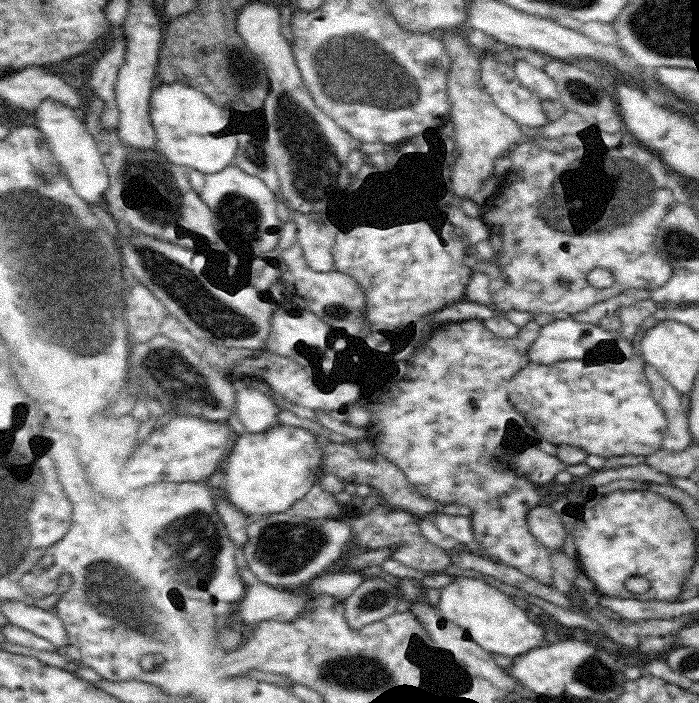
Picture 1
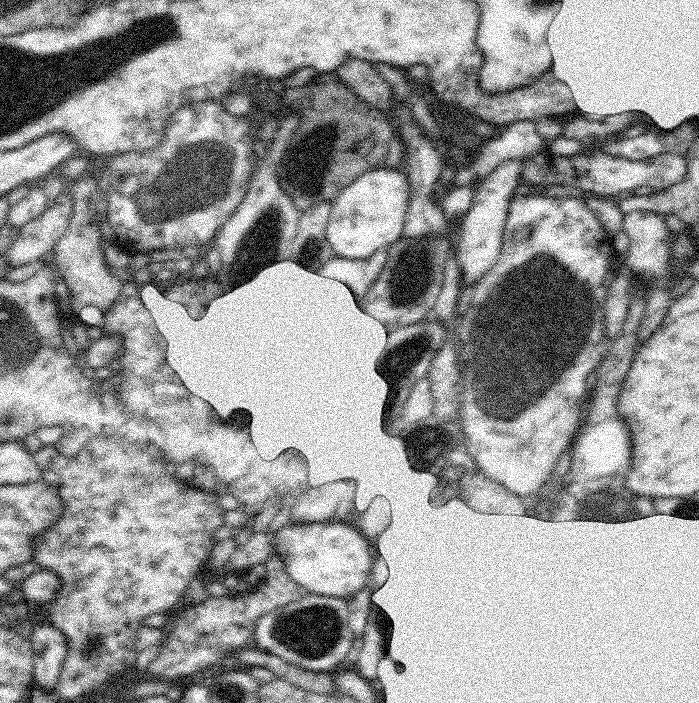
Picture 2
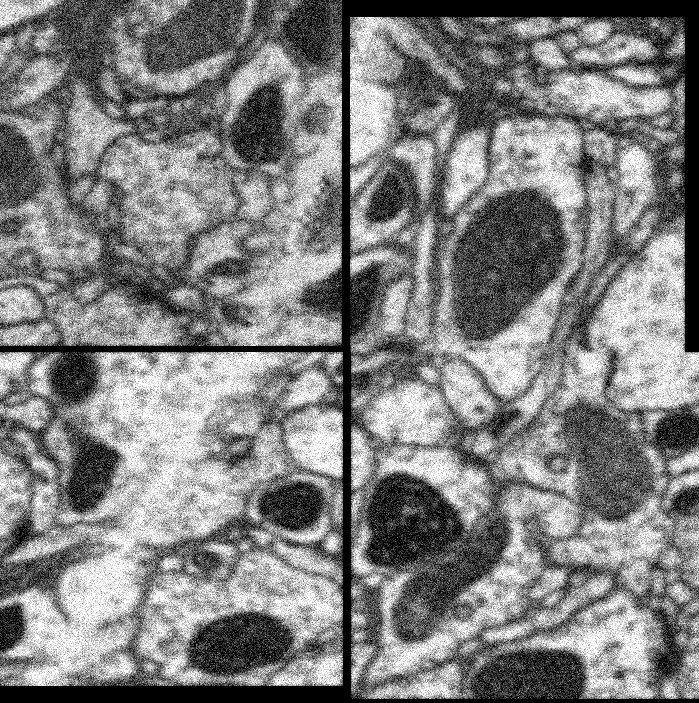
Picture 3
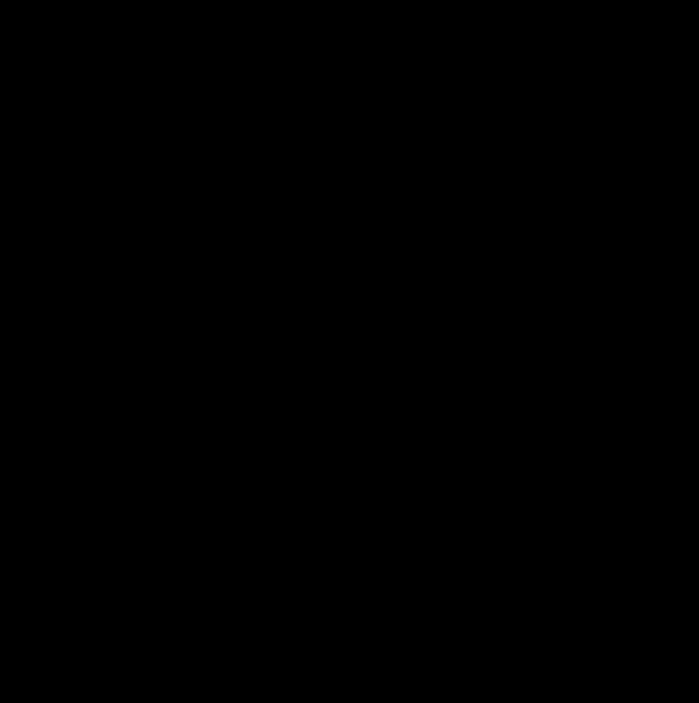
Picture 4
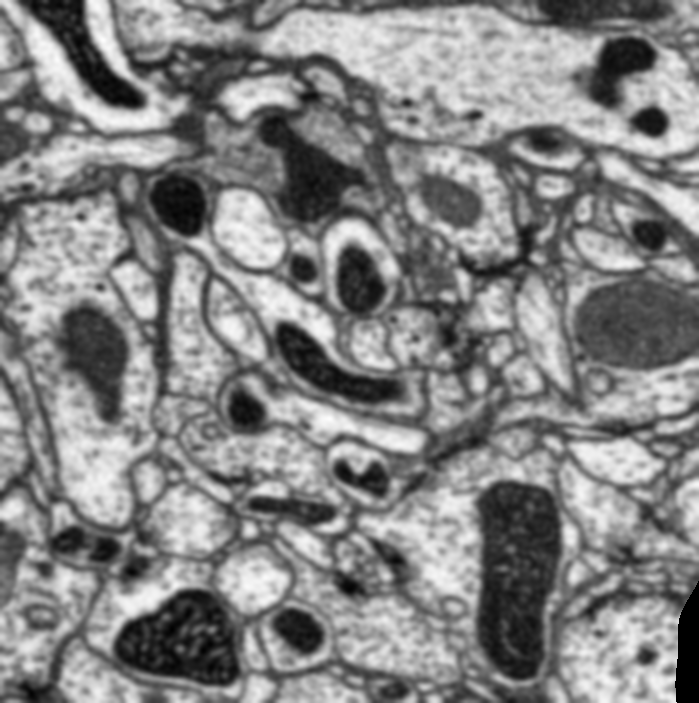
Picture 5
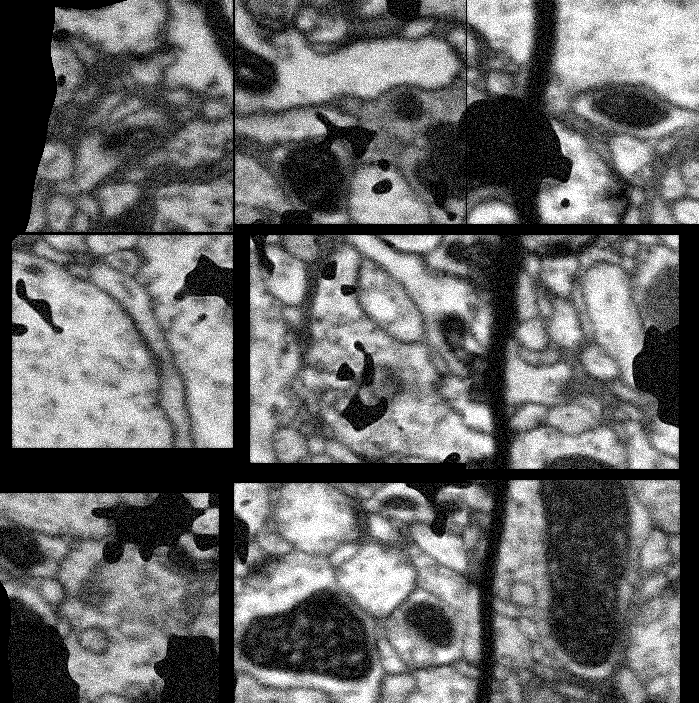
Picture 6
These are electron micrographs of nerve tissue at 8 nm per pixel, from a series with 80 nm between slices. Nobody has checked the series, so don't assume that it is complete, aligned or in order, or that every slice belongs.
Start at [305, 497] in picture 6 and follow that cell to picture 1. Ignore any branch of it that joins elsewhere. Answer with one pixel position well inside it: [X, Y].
[188, 450]

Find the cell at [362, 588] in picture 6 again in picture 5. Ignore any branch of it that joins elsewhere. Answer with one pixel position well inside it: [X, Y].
[255, 579]

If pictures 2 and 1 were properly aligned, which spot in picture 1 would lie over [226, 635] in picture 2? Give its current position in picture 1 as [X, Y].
[371, 538]

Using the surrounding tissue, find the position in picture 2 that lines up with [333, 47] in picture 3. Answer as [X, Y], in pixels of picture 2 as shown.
[323, 187]

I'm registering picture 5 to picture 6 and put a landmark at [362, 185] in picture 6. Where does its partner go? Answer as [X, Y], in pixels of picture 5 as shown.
[223, 212]

